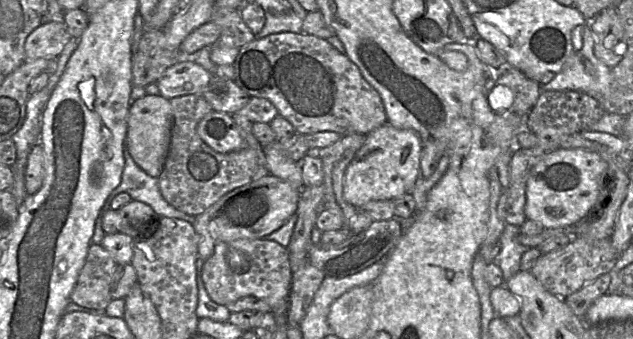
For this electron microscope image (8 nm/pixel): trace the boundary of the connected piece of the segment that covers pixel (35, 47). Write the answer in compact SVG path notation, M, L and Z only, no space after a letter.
M43 22L25 41L26 61L56 60L70 39L64 22Z

